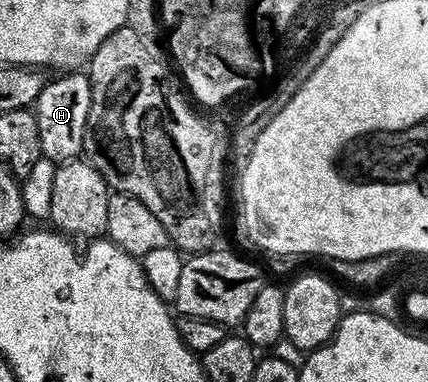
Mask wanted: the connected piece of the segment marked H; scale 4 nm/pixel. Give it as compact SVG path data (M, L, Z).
M66 72L47 81L32 107L36 116L36 128L40 128L42 157L61 164L73 162L82 154L84 128L88 124L88 108L91 104L92 88L85 73Z

